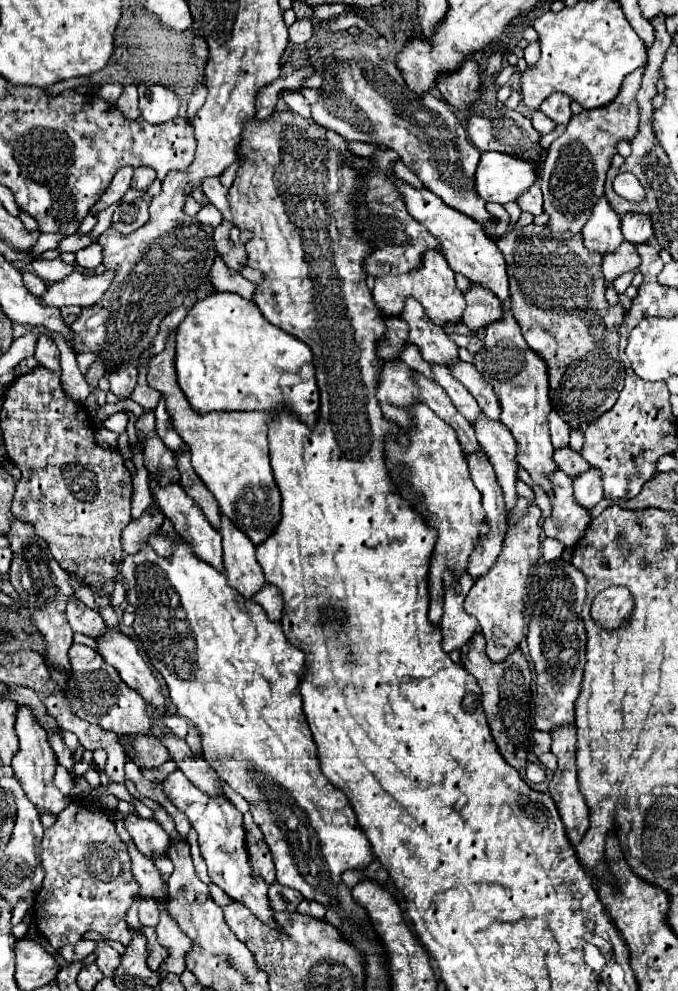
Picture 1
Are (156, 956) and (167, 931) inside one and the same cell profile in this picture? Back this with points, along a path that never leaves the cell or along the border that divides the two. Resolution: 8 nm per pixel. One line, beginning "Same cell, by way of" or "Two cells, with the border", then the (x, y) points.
Two cells, with the border (155, 927), (158, 942), (169, 952), (169, 959), (165, 961), (165, 965), (161, 967), (160, 974)

